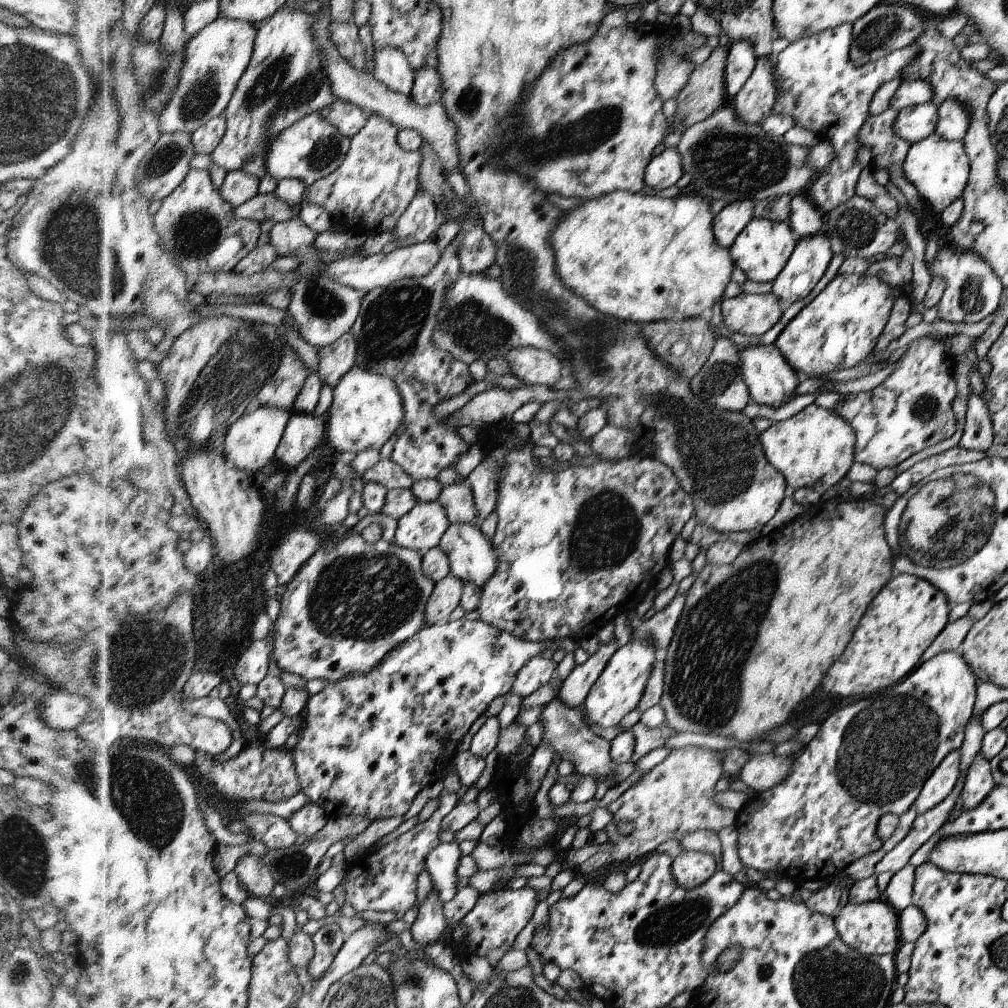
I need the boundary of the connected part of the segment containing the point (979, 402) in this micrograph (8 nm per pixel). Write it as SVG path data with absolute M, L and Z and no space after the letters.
M972 394L967 404L967 413L962 437L957 445L969 451L986 451L993 442L993 424L984 398Z

